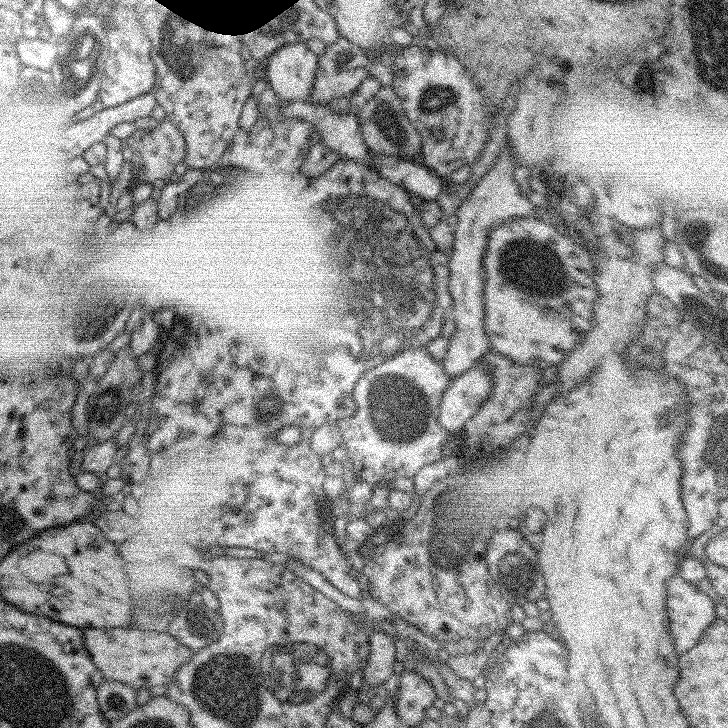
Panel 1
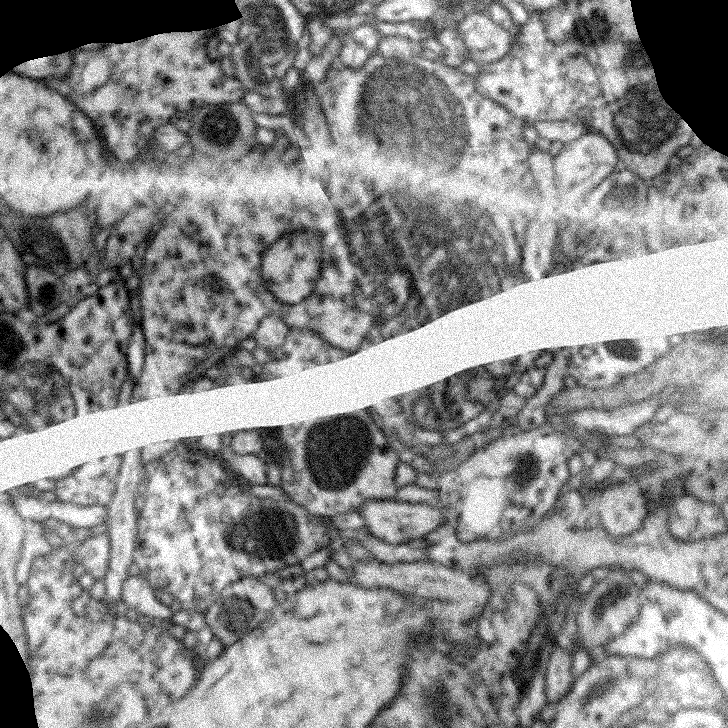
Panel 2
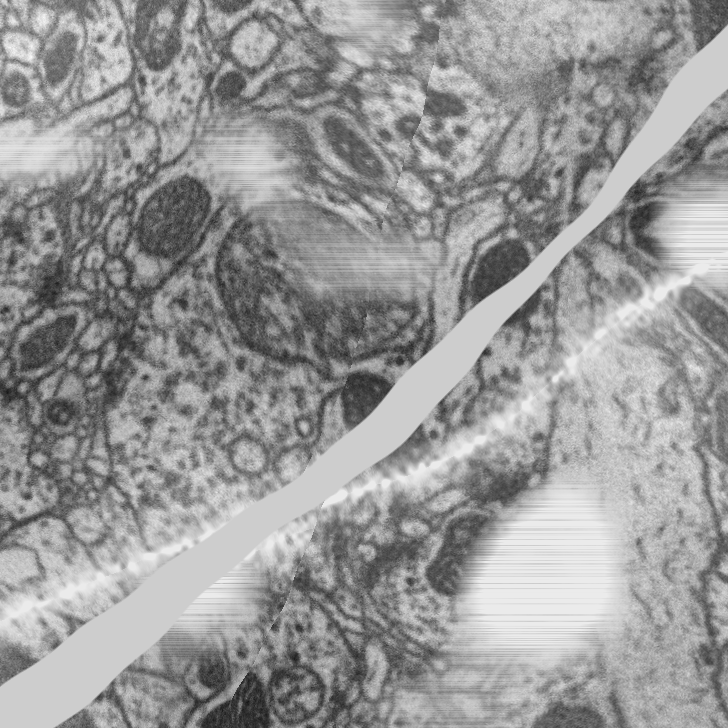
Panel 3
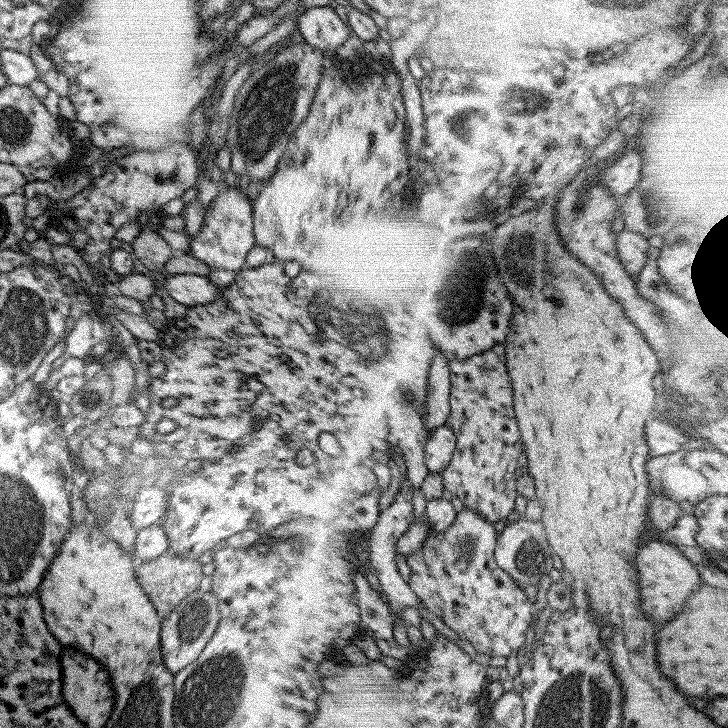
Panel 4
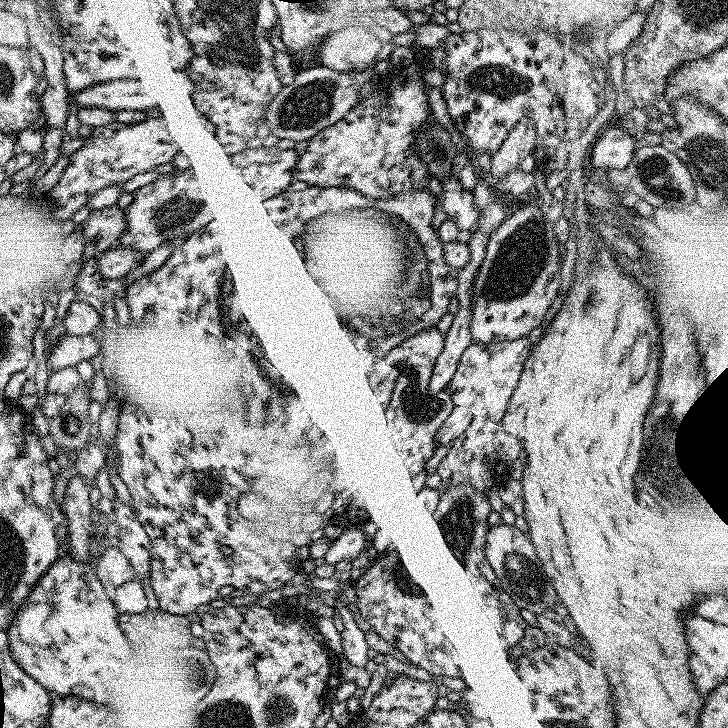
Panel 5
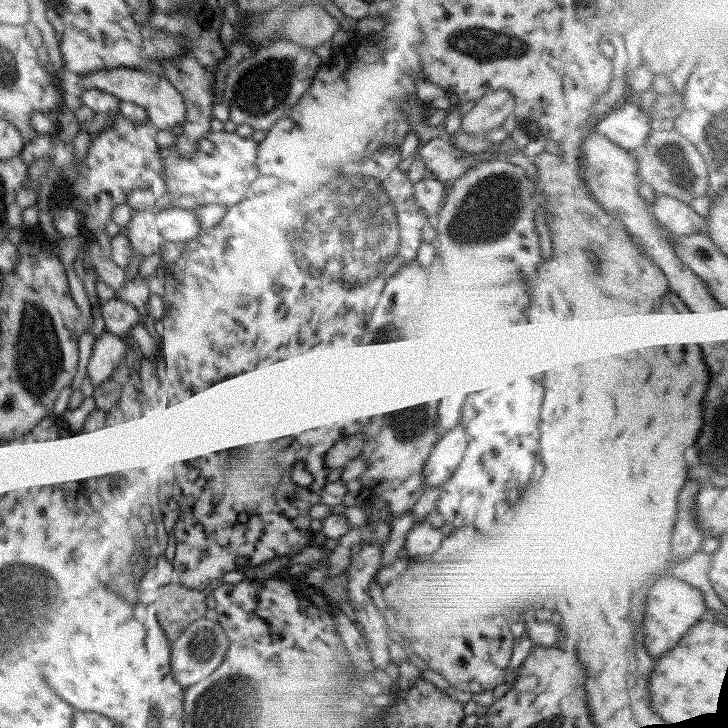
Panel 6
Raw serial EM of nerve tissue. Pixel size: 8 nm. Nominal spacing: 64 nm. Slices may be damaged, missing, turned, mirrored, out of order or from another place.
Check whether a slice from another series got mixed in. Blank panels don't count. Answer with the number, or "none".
none

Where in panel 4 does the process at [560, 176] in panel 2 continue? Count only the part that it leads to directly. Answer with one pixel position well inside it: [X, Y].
[322, 27]

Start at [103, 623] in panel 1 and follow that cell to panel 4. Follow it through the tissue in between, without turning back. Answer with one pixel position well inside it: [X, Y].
[91, 597]

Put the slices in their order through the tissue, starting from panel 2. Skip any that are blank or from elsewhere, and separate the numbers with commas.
2, 1, 3, 5, 6, 4

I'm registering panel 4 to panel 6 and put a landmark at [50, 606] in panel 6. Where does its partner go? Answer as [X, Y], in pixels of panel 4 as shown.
[29, 517]

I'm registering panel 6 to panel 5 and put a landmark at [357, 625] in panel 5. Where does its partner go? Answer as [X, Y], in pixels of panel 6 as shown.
[378, 628]

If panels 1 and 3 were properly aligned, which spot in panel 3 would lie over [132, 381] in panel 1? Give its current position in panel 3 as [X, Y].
[83, 395]

